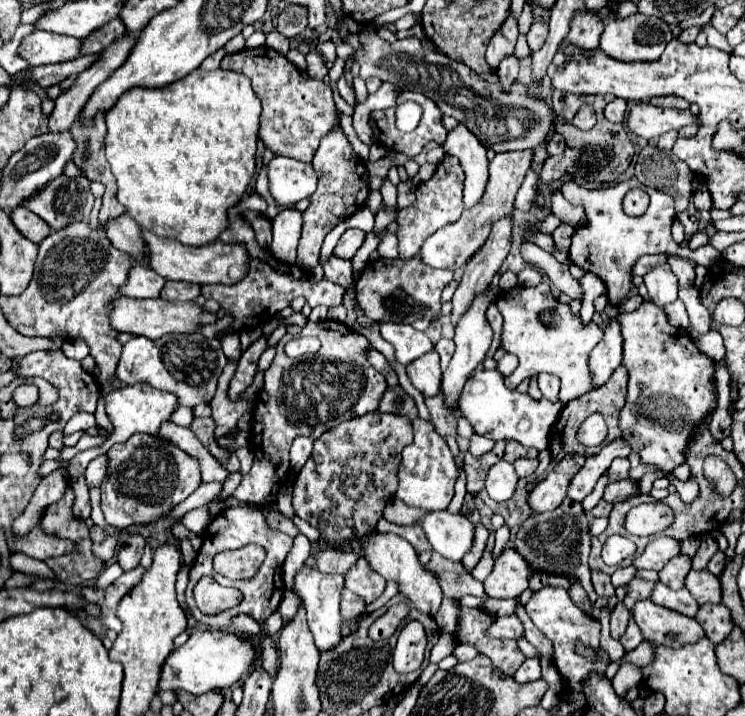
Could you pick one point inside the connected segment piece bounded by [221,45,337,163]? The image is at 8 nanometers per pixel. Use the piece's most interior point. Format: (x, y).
(297, 113)

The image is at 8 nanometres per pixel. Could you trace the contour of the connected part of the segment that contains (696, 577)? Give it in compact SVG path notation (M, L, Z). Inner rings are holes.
M707 569L689 571L689 575L685 577L685 587L689 589L689 593L695 597L695 601L699 605L703 605L707 601L711 601L711 603L719 603L721 601L719 579L715 575L711 575Z

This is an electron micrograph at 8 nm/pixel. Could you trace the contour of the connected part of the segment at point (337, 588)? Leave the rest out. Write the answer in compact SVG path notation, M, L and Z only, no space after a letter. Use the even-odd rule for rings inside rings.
M303 567L295 577L293 589L303 599L303 605L307 609L309 629L313 633L315 647L319 651L331 651L341 643L343 633L341 633L341 615L339 615L339 593L345 587L343 583L345 583L343 575L325 575L325 573L319 573L315 567Z

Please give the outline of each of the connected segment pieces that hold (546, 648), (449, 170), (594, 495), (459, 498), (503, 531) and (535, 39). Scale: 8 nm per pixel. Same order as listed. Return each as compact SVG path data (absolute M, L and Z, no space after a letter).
M517 605L515 615L517 615L517 617L521 619L521 623L525 625L525 639L539 651L539 655L543 655L543 657L548 657L552 660L553 645L551 645L551 641L533 625L533 621L529 619L529 615L527 615L527 611L525 611L523 605Z
M447 157L437 165L435 175L417 187L415 203L397 213L399 227L395 235L398 239L399 258L405 260L417 255L427 237L459 219L459 213L463 211L463 181L465 173L461 163L457 157Z
M607 471L601 475L601 479L597 481L597 485L595 485L595 489L591 491L591 495L581 503L583 505L583 509L587 509L587 513L601 501L601 497L603 497L603 491L605 491L605 487L607 487L607 483L609 483L609 475L607 475Z
M461 467L461 469L459 469L459 477L457 478L457 481L455 483L455 494L447 508L447 511L457 512L458 514L460 512L466 494L466 475L464 467Z
M503 525L501 528L499 528L496 533L495 533L495 546L493 548L493 552L500 552L499 554L493 554L493 559L497 559L497 557L499 557L499 555L501 554L501 552L503 552L503 549L505 548L507 542L510 539L510 530L506 525Z
M535 21L527 33L527 43L531 51L538 51L546 41L549 32L547 21Z

